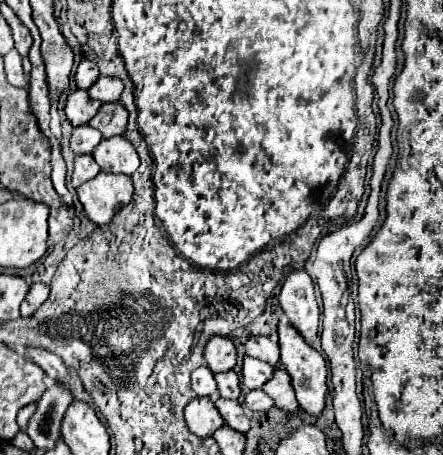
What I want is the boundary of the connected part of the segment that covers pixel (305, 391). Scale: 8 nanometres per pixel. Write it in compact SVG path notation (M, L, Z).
M279 323L279 347L281 347L281 363L287 369L287 373L291 375L291 385L295 389L297 401L301 405L303 411L307 411L309 415L319 415L325 407L325 395L327 395L327 361L323 359L323 355L313 349L301 333L295 331L293 325L289 323Z

